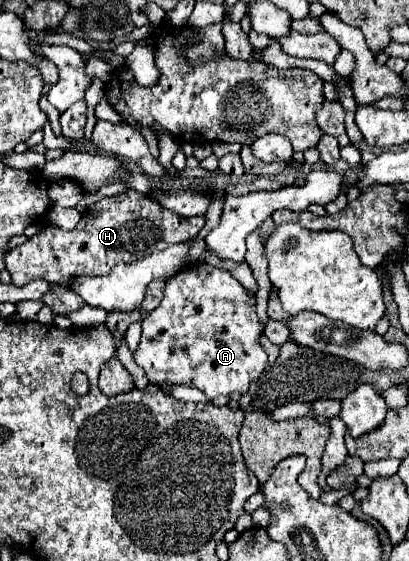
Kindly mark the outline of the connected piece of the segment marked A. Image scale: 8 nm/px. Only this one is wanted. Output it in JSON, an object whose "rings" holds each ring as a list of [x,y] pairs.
{"rings":[[[193,264],[167,280],[161,304],[143,322],[143,334],[133,358],[137,366],[145,370],[149,382],[157,386],[193,386],[199,388],[209,400],[217,396],[229,396],[233,392],[245,394],[251,382],[257,380],[267,366],[267,354],[259,342],[263,330],[265,324],[257,316],[255,294],[249,294],[249,290],[227,270],[219,270],[209,264]]]}

